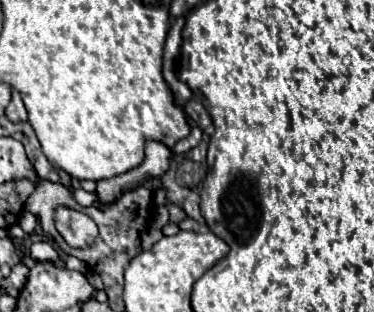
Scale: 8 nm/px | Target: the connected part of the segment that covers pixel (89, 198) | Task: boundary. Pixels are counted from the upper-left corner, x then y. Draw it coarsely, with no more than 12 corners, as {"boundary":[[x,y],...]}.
{"boundary":[[74,188],[74,198],[80,206],[92,206],[96,194]]}

